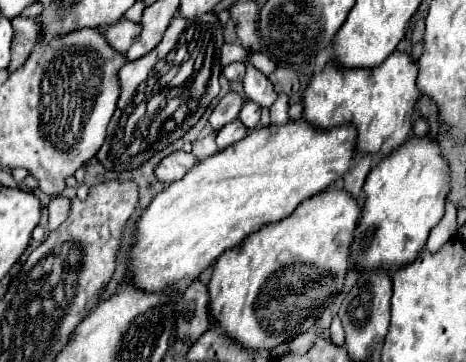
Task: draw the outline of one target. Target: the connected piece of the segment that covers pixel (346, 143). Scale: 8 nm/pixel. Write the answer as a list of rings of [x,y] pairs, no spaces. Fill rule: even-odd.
[[[305,120],[287,122],[283,126],[267,126],[251,130],[243,140],[205,158],[193,166],[181,180],[159,192],[135,222],[135,242],[129,250],[131,284],[143,292],[159,292],[183,278],[197,280],[225,250],[231,250],[261,226],[287,218],[303,200],[323,192],[331,182],[349,170],[355,158],[355,130],[339,126],[333,130],[311,128]]]

